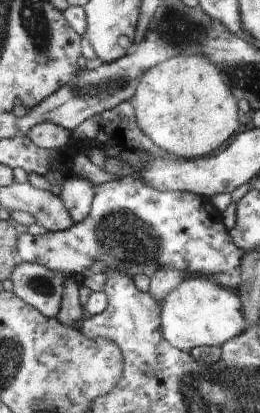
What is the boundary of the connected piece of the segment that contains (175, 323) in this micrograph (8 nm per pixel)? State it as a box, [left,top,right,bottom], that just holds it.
[157,275,243,353]

